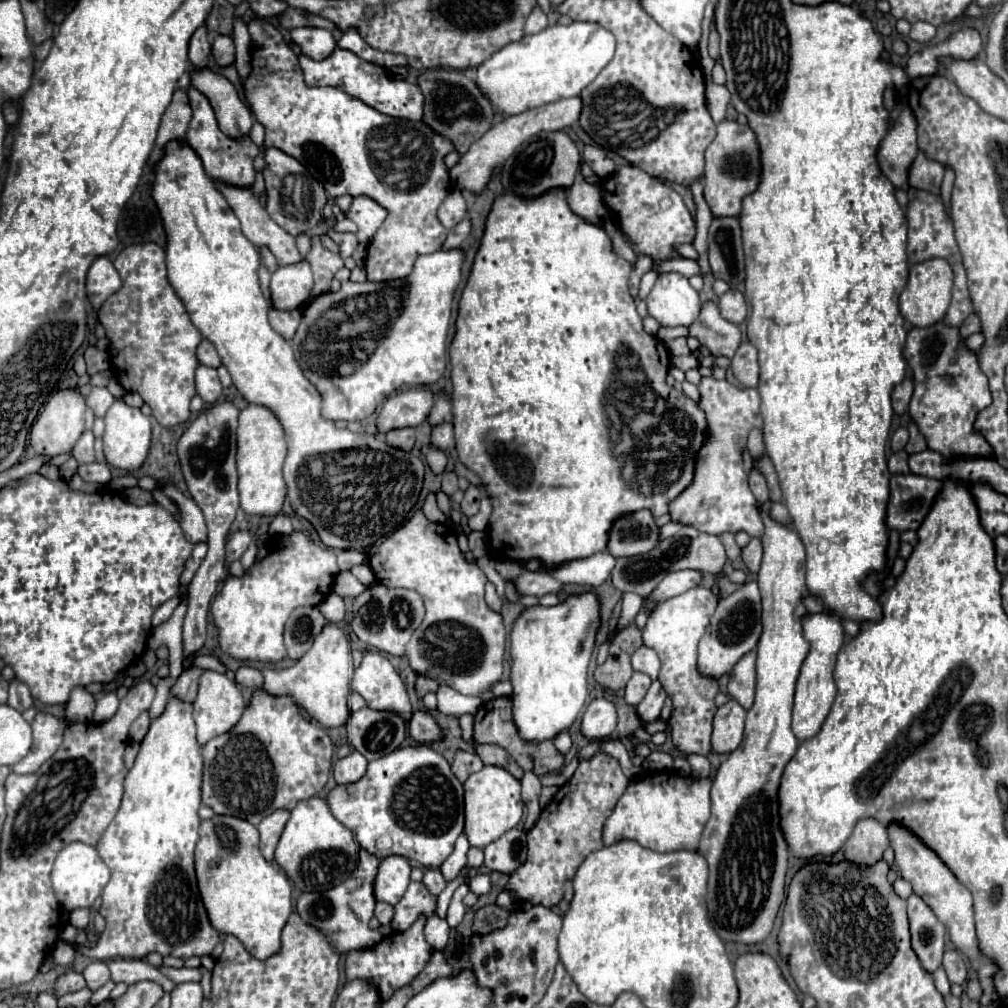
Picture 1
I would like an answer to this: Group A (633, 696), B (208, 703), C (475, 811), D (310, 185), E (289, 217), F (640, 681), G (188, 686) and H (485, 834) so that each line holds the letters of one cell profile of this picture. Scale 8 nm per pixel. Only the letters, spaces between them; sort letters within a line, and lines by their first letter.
A F
B
C H
D E
G

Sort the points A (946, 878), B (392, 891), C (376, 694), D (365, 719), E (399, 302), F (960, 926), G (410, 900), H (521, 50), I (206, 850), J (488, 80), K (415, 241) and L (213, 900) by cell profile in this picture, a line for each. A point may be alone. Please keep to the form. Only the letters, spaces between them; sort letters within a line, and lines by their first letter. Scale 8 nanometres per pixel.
A F
B
C
D
E
G
H J
I L
K

